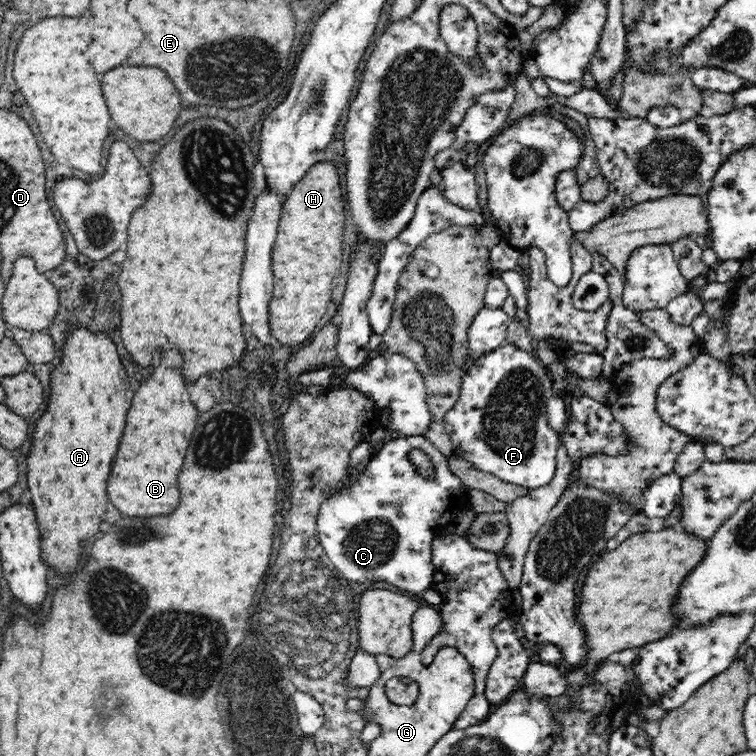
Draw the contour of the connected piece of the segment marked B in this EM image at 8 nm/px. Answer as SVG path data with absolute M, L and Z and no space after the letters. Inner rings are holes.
M176 348L164 350L160 356L160 366L154 368L152 376L144 380L134 394L126 416L126 428L108 478L108 498L122 514L170 514L172 508L178 506L180 492L176 478L200 413L194 404L190 404L182 378L182 364L182 356Z

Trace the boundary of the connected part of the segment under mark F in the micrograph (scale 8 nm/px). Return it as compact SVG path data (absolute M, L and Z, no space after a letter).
M511 342L475 357L463 376L456 404L446 412L443 420L454 454L466 459L476 470L489 472L527 489L546 486L552 480L557 467L557 450L561 444L561 432L550 428L546 416L547 402L553 396L553 380L551 373L537 357Z

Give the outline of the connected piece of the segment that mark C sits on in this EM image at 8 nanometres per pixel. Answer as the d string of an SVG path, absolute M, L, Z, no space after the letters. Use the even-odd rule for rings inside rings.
M423 435L397 436L382 445L367 466L367 473L344 485L321 504L317 516L317 536L332 566L354 584L366 584L368 580L382 580L382 584L398 585L398 592L415 597L432 588L434 563L432 544L435 536L448 528L457 514L470 509L467 503L468 488L450 468L449 457L441 453ZM410 450L422 450L434 465L432 480L416 471L408 457Z

